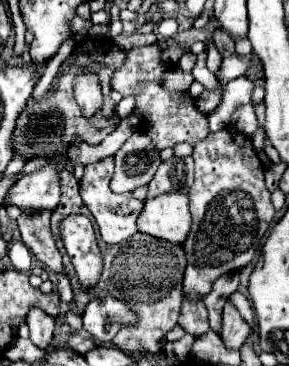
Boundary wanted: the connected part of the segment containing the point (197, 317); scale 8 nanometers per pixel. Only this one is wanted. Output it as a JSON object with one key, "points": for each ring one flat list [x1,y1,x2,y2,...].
{"points":[[184,298,182,300,182,314,178,324,186,330,192,332,194,336,200,336,204,332,208,332,208,314,206,314,206,306,202,304,202,300,190,300]]}

